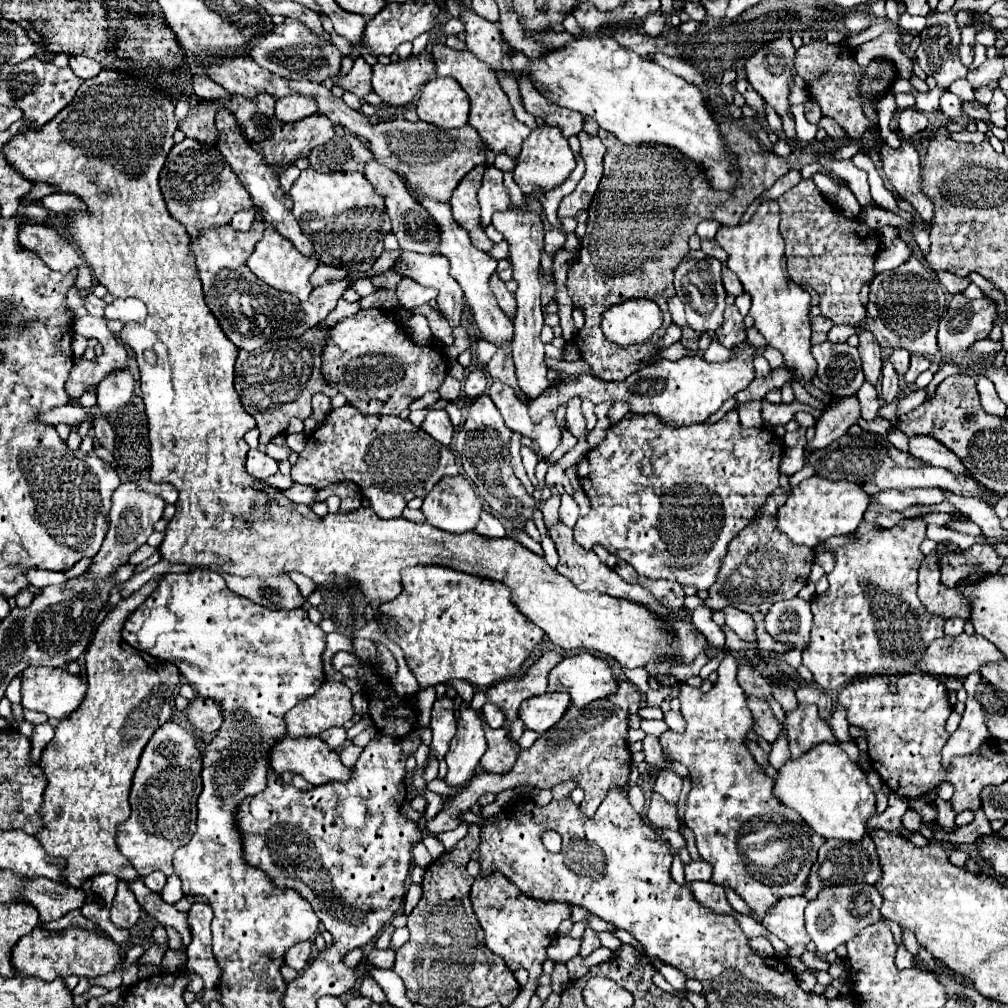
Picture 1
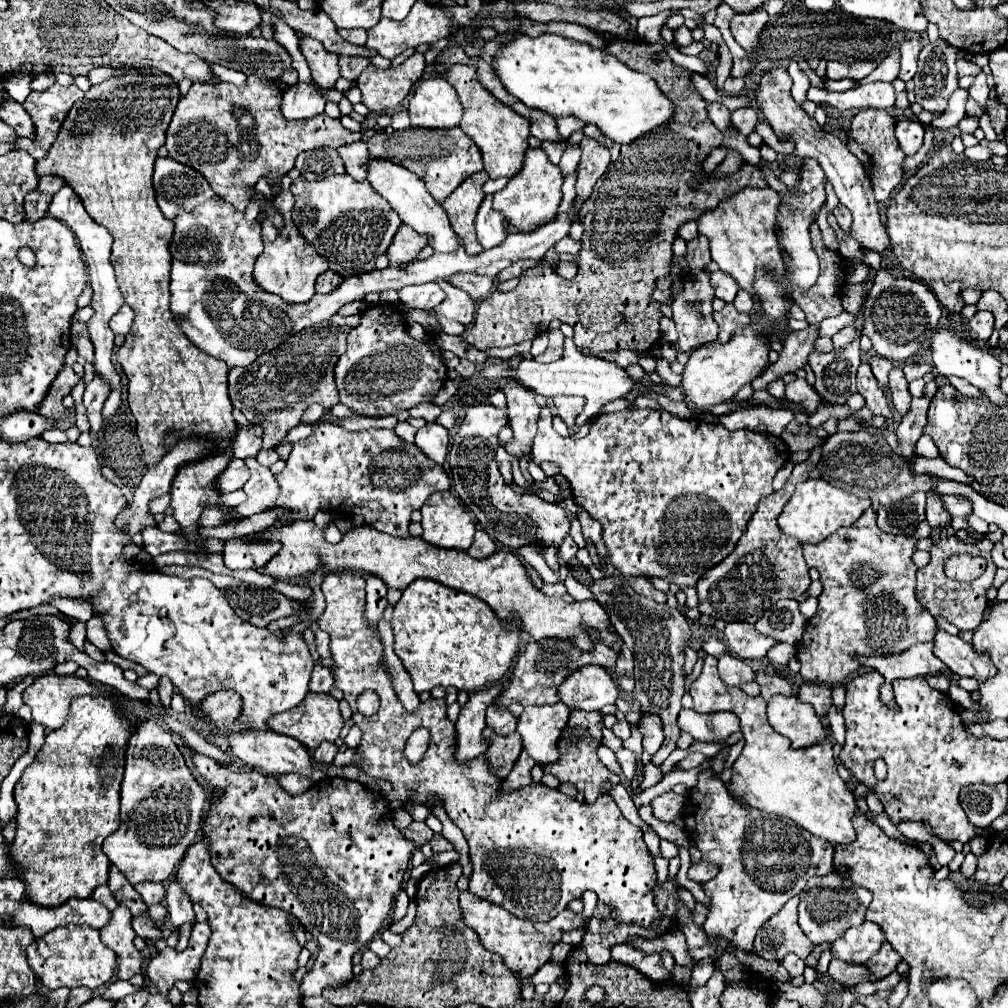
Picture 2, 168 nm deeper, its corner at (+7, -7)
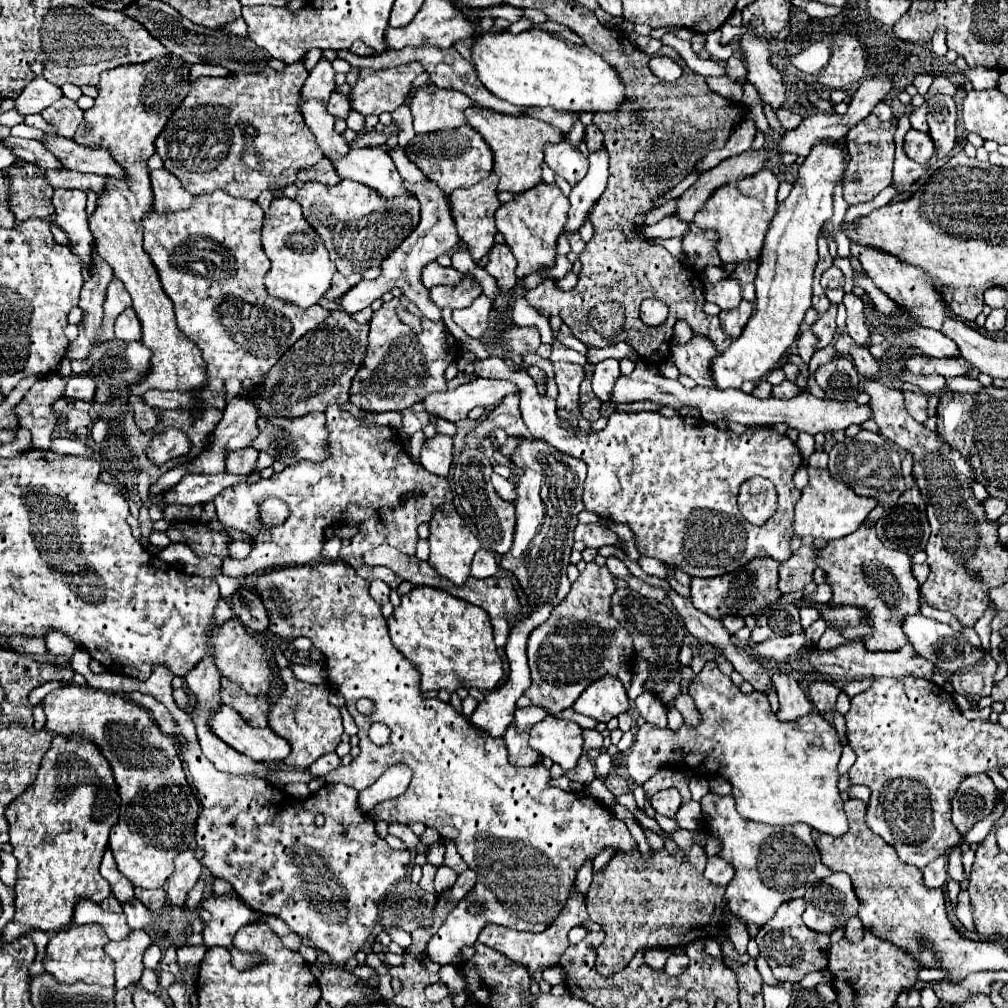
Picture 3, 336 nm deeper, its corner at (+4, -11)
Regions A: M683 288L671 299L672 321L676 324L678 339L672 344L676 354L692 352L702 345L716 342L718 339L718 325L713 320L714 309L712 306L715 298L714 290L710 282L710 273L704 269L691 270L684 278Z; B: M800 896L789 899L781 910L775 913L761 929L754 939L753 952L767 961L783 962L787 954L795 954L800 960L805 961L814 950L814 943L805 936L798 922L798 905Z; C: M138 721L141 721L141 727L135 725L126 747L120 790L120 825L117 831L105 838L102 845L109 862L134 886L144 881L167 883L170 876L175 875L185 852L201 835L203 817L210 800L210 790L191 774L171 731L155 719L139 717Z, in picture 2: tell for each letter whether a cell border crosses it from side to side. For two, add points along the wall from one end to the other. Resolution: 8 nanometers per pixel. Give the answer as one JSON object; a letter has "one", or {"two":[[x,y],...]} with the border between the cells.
{"A":"one","B":"one","C":"one"}

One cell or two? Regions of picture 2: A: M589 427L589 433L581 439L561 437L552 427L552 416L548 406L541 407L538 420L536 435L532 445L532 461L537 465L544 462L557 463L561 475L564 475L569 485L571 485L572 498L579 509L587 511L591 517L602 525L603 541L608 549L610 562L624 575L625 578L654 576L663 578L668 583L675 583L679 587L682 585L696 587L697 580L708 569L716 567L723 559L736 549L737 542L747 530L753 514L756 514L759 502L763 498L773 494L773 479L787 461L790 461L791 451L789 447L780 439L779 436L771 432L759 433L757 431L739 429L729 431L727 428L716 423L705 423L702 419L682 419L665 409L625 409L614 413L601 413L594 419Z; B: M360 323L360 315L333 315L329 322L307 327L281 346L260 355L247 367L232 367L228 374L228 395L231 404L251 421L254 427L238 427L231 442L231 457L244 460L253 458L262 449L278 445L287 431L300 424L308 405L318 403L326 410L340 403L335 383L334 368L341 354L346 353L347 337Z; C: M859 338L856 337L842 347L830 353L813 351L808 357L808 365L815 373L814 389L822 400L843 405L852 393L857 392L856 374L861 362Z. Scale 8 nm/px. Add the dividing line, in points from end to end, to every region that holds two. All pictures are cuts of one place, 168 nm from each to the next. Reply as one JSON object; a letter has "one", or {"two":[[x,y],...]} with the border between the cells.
{"A":"one","B":{"two":[[254,425],[256,424],[261,429],[262,448]]},"C":"one"}

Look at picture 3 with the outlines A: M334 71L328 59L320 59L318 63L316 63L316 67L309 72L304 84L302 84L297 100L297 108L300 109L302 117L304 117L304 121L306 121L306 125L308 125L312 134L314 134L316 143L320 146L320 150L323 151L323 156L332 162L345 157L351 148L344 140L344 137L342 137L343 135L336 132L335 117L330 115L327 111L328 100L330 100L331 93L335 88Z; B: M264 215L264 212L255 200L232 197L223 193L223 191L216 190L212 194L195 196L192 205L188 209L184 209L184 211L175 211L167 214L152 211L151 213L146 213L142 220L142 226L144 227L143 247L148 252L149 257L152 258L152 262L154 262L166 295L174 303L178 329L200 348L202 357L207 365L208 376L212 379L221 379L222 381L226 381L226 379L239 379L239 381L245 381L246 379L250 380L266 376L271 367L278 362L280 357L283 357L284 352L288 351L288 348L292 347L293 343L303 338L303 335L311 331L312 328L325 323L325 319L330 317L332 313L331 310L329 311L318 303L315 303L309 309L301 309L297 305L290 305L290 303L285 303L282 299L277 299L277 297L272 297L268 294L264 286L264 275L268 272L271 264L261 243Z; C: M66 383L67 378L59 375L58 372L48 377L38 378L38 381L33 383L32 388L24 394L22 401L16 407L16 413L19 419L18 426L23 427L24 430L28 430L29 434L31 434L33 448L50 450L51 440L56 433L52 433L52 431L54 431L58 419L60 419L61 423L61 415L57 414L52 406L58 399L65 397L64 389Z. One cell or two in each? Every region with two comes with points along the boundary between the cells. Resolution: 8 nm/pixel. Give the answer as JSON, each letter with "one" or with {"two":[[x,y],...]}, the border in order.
{"A":{"two":[[326,104],[319,99],[310,99],[299,108]]},"B":"one","C":"one"}

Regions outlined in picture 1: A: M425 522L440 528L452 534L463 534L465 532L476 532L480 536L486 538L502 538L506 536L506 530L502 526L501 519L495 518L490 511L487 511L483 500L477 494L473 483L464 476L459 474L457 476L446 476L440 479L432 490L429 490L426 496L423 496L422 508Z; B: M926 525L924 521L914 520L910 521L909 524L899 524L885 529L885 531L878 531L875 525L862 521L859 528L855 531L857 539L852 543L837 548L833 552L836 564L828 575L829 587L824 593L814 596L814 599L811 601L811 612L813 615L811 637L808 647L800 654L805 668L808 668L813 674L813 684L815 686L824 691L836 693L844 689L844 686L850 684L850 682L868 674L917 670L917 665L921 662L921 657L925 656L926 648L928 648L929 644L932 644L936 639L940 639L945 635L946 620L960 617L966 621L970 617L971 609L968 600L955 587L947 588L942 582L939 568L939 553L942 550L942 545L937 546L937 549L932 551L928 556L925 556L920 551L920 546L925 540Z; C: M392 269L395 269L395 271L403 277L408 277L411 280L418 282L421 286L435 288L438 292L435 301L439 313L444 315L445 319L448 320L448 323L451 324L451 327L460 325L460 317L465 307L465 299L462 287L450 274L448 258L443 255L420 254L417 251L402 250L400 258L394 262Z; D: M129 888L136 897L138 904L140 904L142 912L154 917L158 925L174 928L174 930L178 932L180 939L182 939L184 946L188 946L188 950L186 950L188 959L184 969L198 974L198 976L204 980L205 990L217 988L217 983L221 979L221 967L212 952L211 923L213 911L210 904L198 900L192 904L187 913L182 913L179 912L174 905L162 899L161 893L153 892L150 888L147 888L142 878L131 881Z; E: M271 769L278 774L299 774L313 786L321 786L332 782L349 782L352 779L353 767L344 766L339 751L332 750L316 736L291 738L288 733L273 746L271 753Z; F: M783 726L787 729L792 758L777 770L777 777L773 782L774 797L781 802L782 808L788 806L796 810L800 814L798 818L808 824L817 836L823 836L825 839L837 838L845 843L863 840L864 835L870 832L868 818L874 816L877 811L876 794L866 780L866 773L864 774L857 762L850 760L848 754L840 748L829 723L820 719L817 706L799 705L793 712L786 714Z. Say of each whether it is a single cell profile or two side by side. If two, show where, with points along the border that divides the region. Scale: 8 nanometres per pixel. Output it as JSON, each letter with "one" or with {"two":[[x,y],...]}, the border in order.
{"A":{"two":[[485,507],[479,513],[474,530]]},"B":{"two":[[925,556],[918,569],[916,594],[921,603],[930,612],[946,619]]},"C":"one","D":{"two":[[187,913],[187,923],[191,934],[190,943],[187,945]]},"E":"one","F":{"two":[[836,743],[818,743],[797,758],[791,759]]}}

